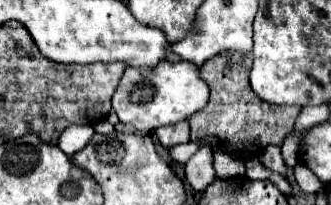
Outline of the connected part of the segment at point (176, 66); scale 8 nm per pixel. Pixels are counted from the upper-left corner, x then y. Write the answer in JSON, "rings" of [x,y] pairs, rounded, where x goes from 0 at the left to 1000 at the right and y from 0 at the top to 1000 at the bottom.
{"rings":[[[505,288],[480,298],[474,327],[384,327],[360,434],[341,463],[341,532],[366,600],[402,610],[414,639],[462,639],[492,610],[541,600],[601,532],[613,532],[631,493],[625,405],[601,376],[601,327],[577,298],[517,307]]]}

